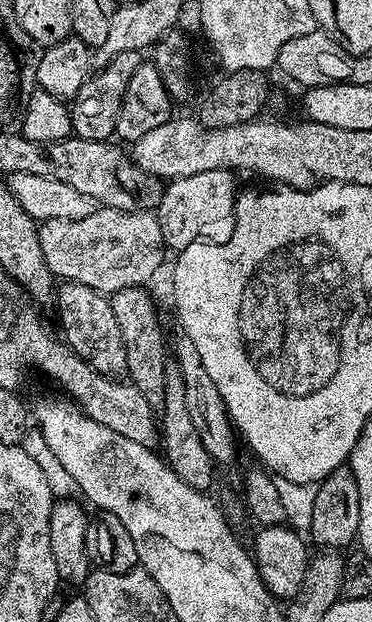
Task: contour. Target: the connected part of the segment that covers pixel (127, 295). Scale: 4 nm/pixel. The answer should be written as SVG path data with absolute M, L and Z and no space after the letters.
M138 286L124 287L109 294L112 312L120 327L120 336L124 339L124 355L128 355L126 373L130 384L148 399L155 411L161 410L164 403L164 383L168 368L168 349L162 346L162 337L158 334L158 325L154 322L154 301L150 298L149 288Z

